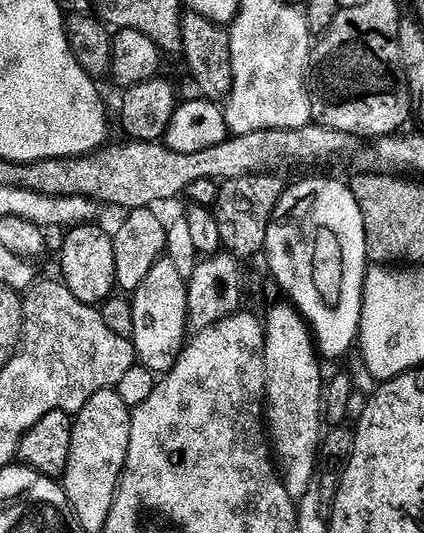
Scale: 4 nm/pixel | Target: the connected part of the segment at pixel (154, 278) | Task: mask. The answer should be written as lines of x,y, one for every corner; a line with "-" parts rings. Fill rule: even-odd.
162,258
151,270
151,274
147,274
144,282
137,287
137,291
132,293
131,303
135,322
132,342
139,363
150,368
155,374
169,372
181,359
191,332
187,277
175,270
175,262

